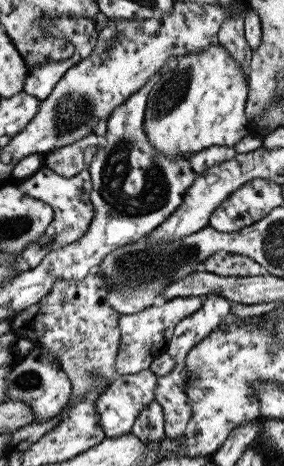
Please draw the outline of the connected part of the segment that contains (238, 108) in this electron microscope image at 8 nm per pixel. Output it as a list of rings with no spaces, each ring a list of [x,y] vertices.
[[[213,36],[207,49],[180,56],[177,67],[159,78],[144,107],[145,135],[169,159],[199,153],[213,145],[234,147],[248,135],[247,98],[247,75]]]

